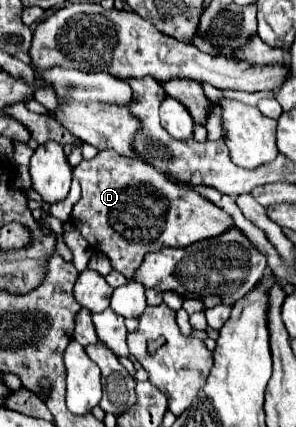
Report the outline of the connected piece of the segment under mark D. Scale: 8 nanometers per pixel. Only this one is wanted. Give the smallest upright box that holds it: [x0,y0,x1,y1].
[72,150,234,278]

